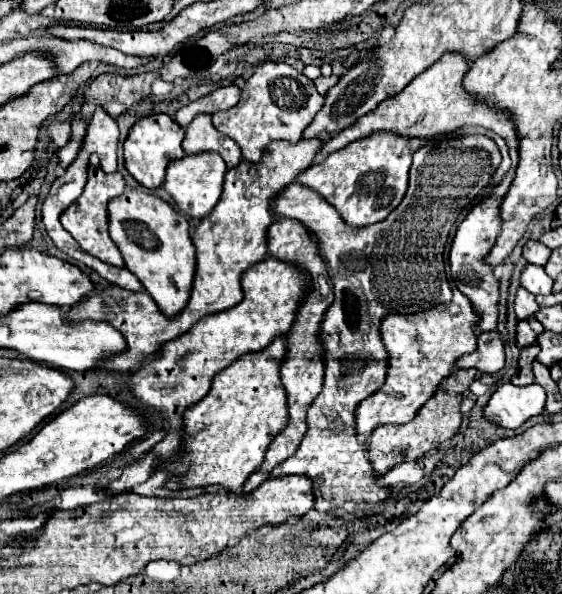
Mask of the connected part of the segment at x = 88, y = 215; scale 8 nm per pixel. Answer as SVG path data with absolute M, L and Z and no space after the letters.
M90 156L90 164L88 164L88 182L84 186L84 192L80 194L80 198L76 202L72 202L66 212L60 216L62 226L72 234L72 238L92 256L114 264L114 266L124 266L124 260L120 256L120 250L116 248L116 244L110 240L108 236L108 212L106 212L106 204L120 196L124 192L124 178L120 172L112 172L106 174L100 164L98 164L98 156Z

